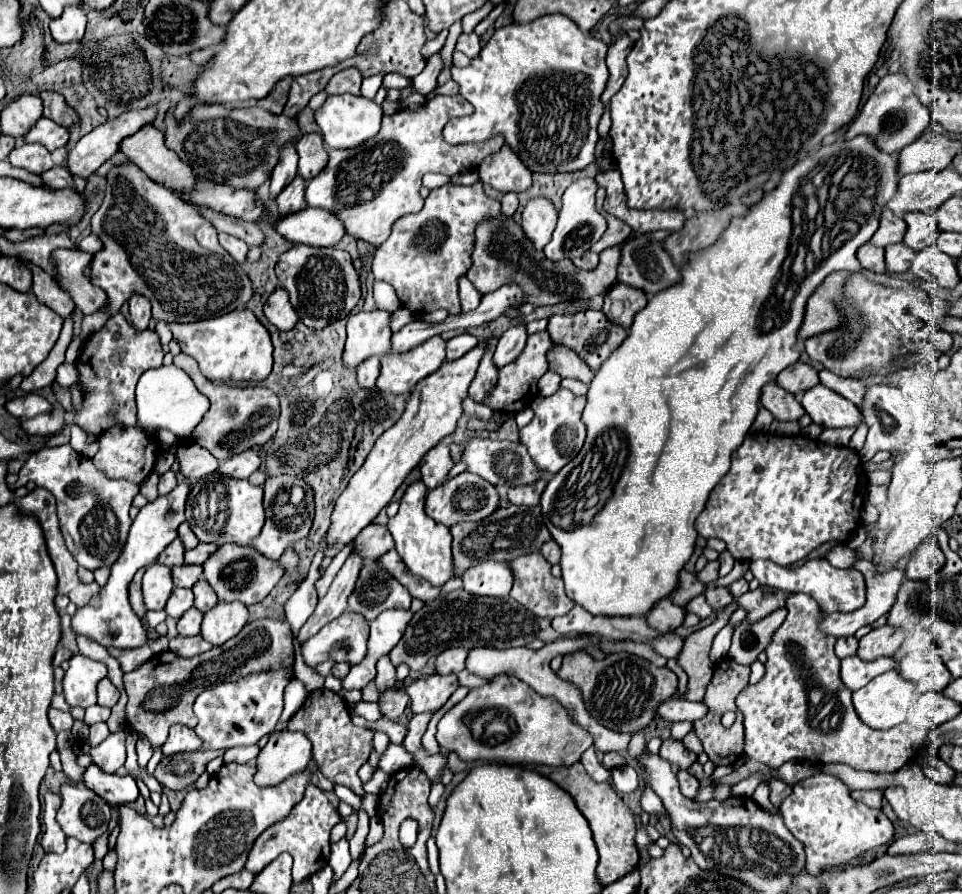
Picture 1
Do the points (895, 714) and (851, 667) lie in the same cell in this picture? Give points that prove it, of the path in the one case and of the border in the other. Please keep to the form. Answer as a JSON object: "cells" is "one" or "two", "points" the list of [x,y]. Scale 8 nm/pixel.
{"cells":"two","points":[[852,691],[859,690],[862,686],[868,684],[872,678],[888,670],[897,669]]}

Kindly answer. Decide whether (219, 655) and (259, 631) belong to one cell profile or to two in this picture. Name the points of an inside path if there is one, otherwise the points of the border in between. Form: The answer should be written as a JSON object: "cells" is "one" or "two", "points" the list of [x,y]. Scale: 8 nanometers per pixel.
{"cells":"one","points":[[241,649]]}

